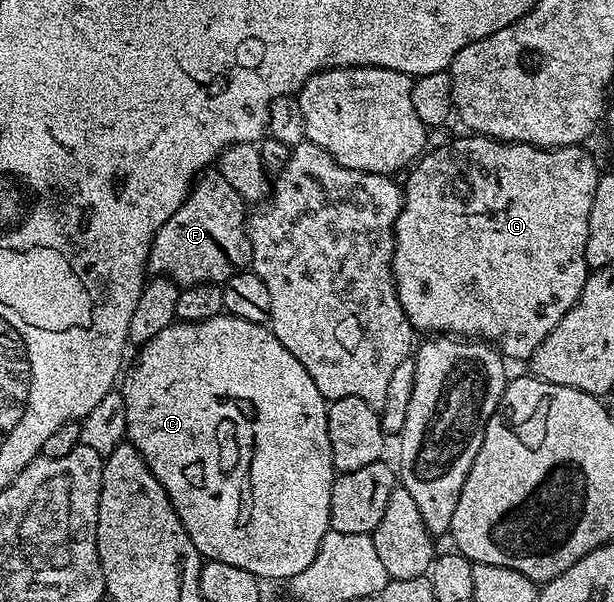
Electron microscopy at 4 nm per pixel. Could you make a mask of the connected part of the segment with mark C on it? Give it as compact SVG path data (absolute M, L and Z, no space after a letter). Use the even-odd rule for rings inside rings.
M230 314L192 324L173 323L136 352L139 353L136 354L131 369L129 364L121 380L127 419L126 439L143 455L149 470L157 478L157 482L161 482L165 494L169 494L169 502L173 502L173 510L177 510L177 518L181 518L181 526L185 526L200 557L204 561L216 560L226 562L228 566L237 566L240 570L249 570L249 574L259 577L263 582L289 582L294 576L301 574L301 570L305 570L305 566L309 566L309 562L317 558L317 550L331 527L329 498L333 494L333 482L337 475L329 446L328 401L323 399L321 390L313 386L309 370L305 370L305 366L301 366L301 362L297 362L297 358L293 358L293 354L289 354L285 346L281 346L267 324L245 322L245 318Z

